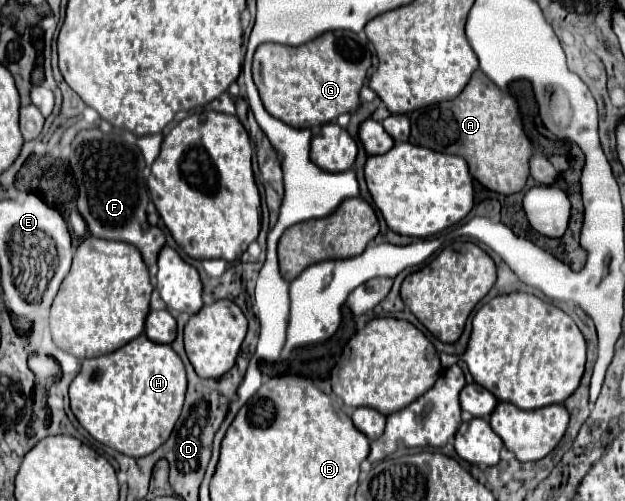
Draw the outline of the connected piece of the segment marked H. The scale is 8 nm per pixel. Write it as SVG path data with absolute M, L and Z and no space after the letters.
M139 335L113 353L83 361L69 397L73 415L91 437L123 455L143 457L171 435L181 415L185 389L187 377L179 355L169 345L157 345Z

